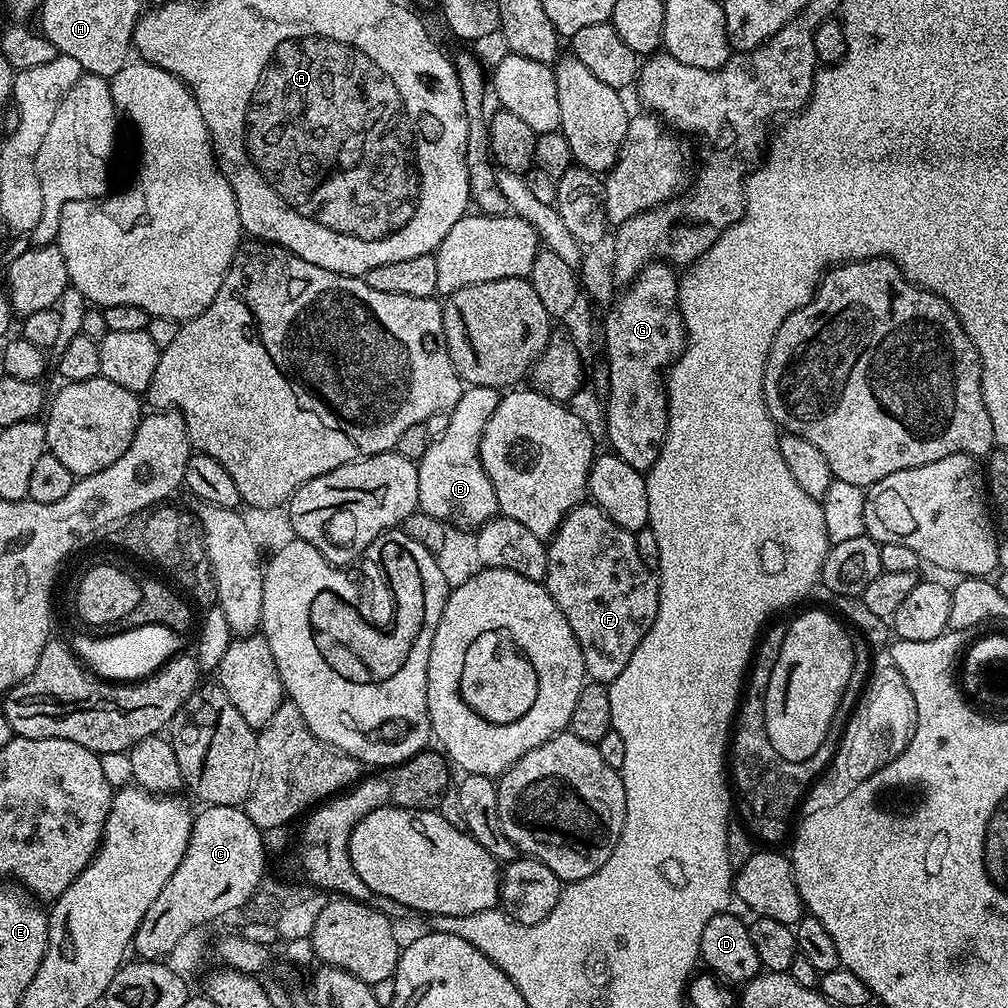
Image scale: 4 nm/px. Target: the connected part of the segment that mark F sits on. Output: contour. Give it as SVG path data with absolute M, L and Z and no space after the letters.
M585 502L572 508L547 545L548 561L542 583L554 598L558 610L566 614L570 630L574 630L574 638L578 638L587 679L607 686L614 678L618 678L618 674L622 674L622 670L626 670L630 654L638 650L638 642L642 642L656 621L660 601L657 573L642 562L635 535L615 524L594 502Z

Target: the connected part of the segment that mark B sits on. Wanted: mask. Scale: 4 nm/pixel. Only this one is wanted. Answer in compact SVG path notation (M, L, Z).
M465 387L458 402L449 411L449 425L445 432L429 443L426 454L422 454L422 458L417 463L419 511L444 521L445 525L467 530L479 528L480 525L485 524L487 520L491 520L499 513L500 507L496 491L480 461L480 440L484 436L486 422L490 418L490 414L494 414L500 398L501 393L494 388Z

